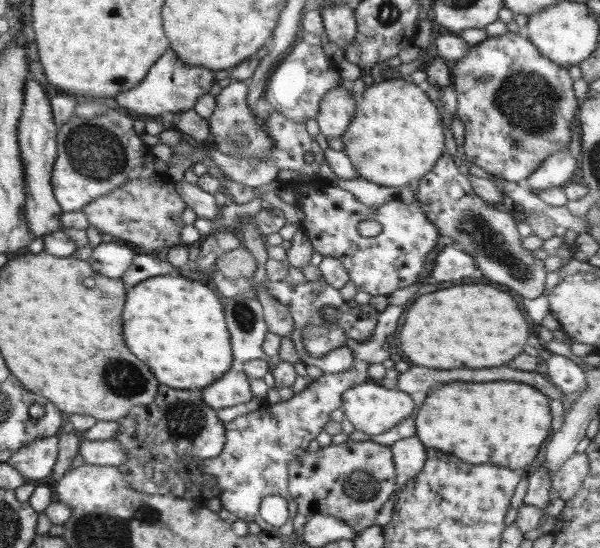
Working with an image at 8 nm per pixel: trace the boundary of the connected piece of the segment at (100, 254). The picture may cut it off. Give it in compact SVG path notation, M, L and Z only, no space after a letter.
M106 238L101 244L93 247L89 264L103 276L113 279L121 279L133 264L133 258L137 250L128 244L119 243L113 239Z

